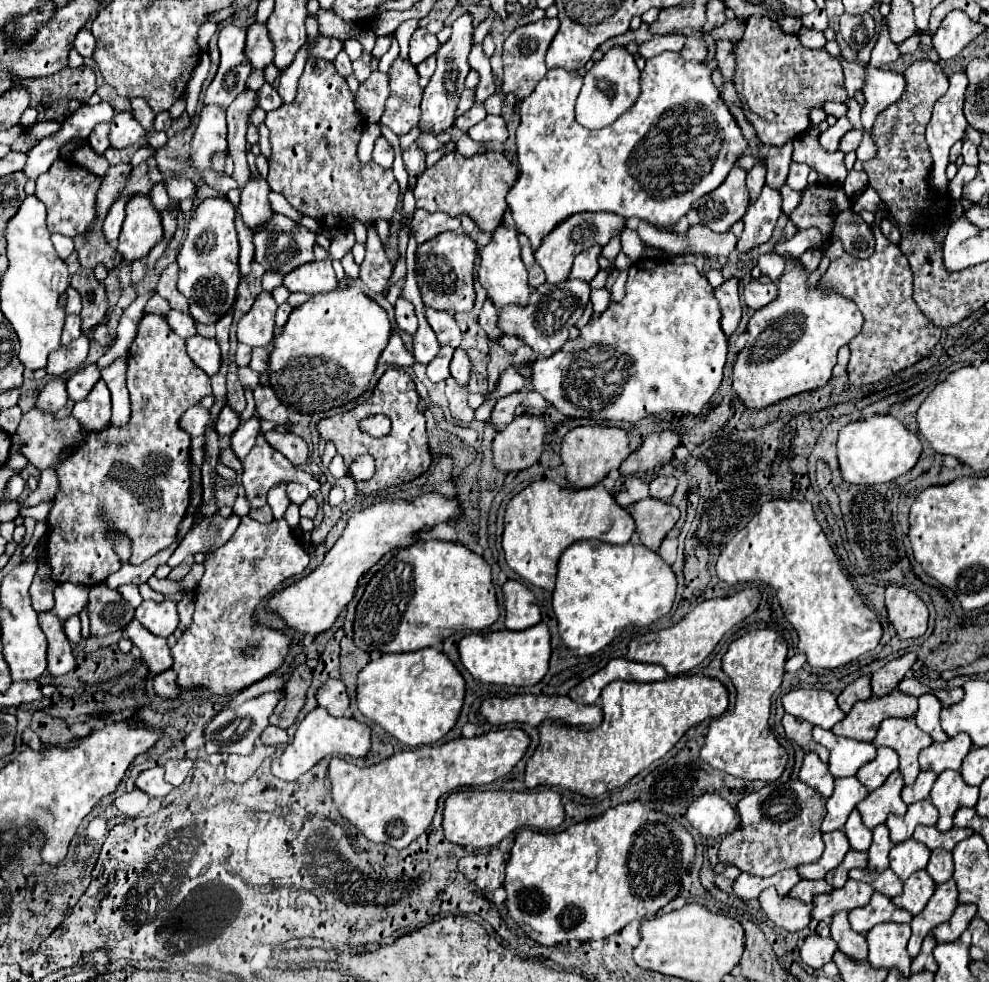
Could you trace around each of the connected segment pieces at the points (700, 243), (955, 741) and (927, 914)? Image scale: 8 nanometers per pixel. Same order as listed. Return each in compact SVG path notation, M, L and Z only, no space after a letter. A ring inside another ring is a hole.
M633 217L627 219L627 227L637 231L643 243L659 247L673 255L703 255L703 257L725 255L727 257L737 245L737 237L731 231L713 233L703 225L693 225L683 235L677 235L677 233L659 231L646 221L637 221Z
M965 733L947 739L945 743L933 743L919 753L919 767L923 771L933 771L933 773L941 773L945 769L959 771L961 761L969 753L969 749L971 741L969 737L965 737Z
M949 879L947 883L935 887L935 893L929 899L929 903L925 905L925 909L911 921L913 935L911 935L909 947L907 947L911 957L915 957L919 953L925 935L929 935L933 927L949 921L955 907L957 907L957 887L953 885L953 879Z

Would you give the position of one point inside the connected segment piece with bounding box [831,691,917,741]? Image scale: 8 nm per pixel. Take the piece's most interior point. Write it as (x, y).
(861, 723)

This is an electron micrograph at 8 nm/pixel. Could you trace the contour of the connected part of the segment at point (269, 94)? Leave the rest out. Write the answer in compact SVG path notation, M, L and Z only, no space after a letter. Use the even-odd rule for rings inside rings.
M265 83L261 89L257 89L257 107L261 107L263 111L273 111L273 109L277 109L281 103L283 103L283 101L281 101L279 93L277 93L269 83Z

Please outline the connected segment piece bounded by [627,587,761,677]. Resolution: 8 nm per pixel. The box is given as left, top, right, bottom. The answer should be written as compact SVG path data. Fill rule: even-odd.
M747 587L743 591L737 591L731 597L723 599L709 599L699 603L693 611L689 611L677 625L661 629L661 631L651 631L647 635L639 635L629 643L629 653L627 659L637 661L637 663L651 663L651 665L663 665L665 671L673 677L683 671L689 671L697 667L721 641L721 637L739 621L749 617L761 601L761 593L755 587Z

